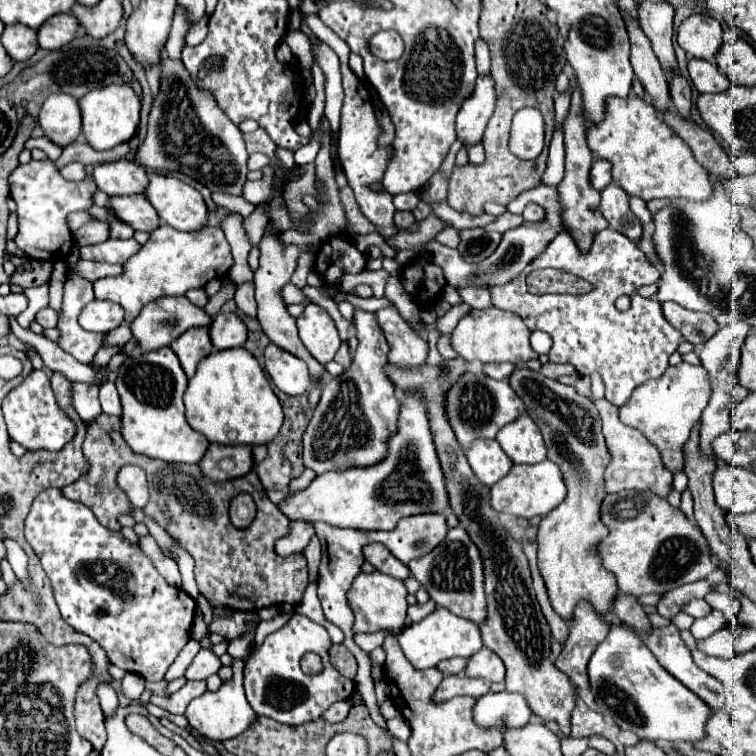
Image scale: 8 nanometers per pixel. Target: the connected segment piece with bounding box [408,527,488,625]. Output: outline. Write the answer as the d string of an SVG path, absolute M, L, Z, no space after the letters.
M464 527L450 529L446 539L442 541L442 545L438 545L438 549L434 549L434 553L410 561L408 569L422 583L422 587L426 587L430 599L434 599L438 607L444 607L454 615L464 617L476 625L482 625L486 621L488 607L484 593L482 555Z

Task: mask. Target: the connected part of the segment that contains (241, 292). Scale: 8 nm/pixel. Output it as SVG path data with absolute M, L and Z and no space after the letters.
M252 283L240 285L240 287L236 289L234 301L236 301L236 305L238 305L238 309L240 309L242 313L246 313L248 317L256 319L256 301L254 301L254 285L252 285Z

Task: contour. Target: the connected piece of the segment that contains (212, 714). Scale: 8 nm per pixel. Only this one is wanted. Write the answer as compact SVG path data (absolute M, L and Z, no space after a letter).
M234 659L232 661L234 677L230 681L224 681L218 691L206 691L204 695L193 699L186 708L186 717L190 725L196 727L204 737L224 741L244 733L256 721L256 713L250 709L250 703L246 701L246 695L242 689L242 667L244 667L244 661Z

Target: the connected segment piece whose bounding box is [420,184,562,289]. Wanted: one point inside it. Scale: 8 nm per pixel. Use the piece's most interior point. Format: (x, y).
(519, 246)

